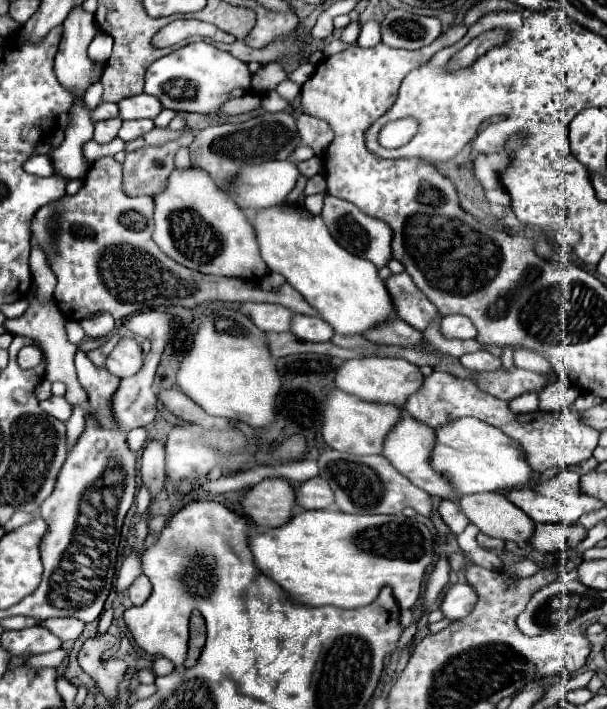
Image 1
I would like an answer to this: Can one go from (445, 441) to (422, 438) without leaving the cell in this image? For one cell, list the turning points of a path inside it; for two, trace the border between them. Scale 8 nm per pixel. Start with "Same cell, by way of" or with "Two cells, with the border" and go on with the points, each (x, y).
Two cells, with the border (435, 430), (432, 466), (434, 471), (445, 476), (449, 484), (452, 485), (453, 490), (461, 496)

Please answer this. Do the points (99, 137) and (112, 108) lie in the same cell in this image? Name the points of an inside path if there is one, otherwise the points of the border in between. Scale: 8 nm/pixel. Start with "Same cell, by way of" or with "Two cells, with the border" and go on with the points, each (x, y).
Two cells, with the border (94, 122), (118, 117)

